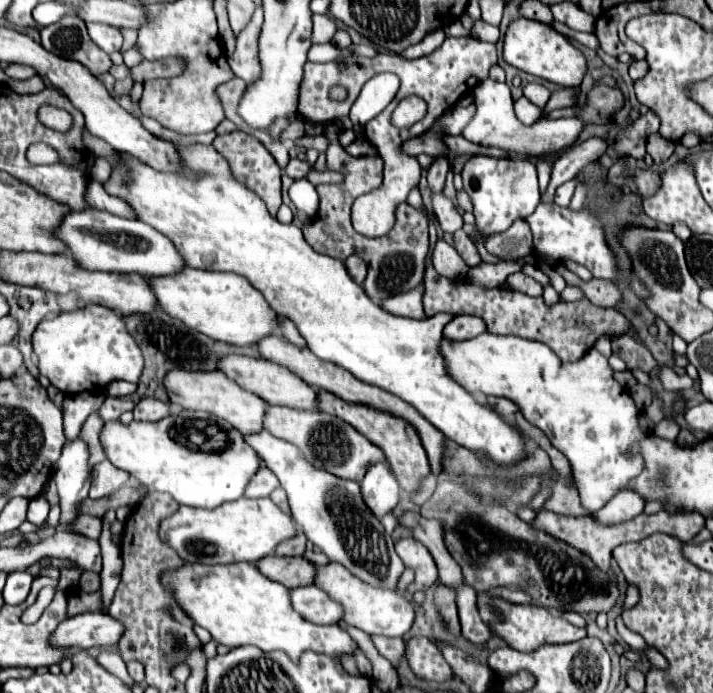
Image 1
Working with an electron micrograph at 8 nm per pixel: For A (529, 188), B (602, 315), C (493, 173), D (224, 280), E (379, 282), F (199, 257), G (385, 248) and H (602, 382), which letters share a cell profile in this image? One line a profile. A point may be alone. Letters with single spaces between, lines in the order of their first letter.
A C
B
D
E G
F
H

